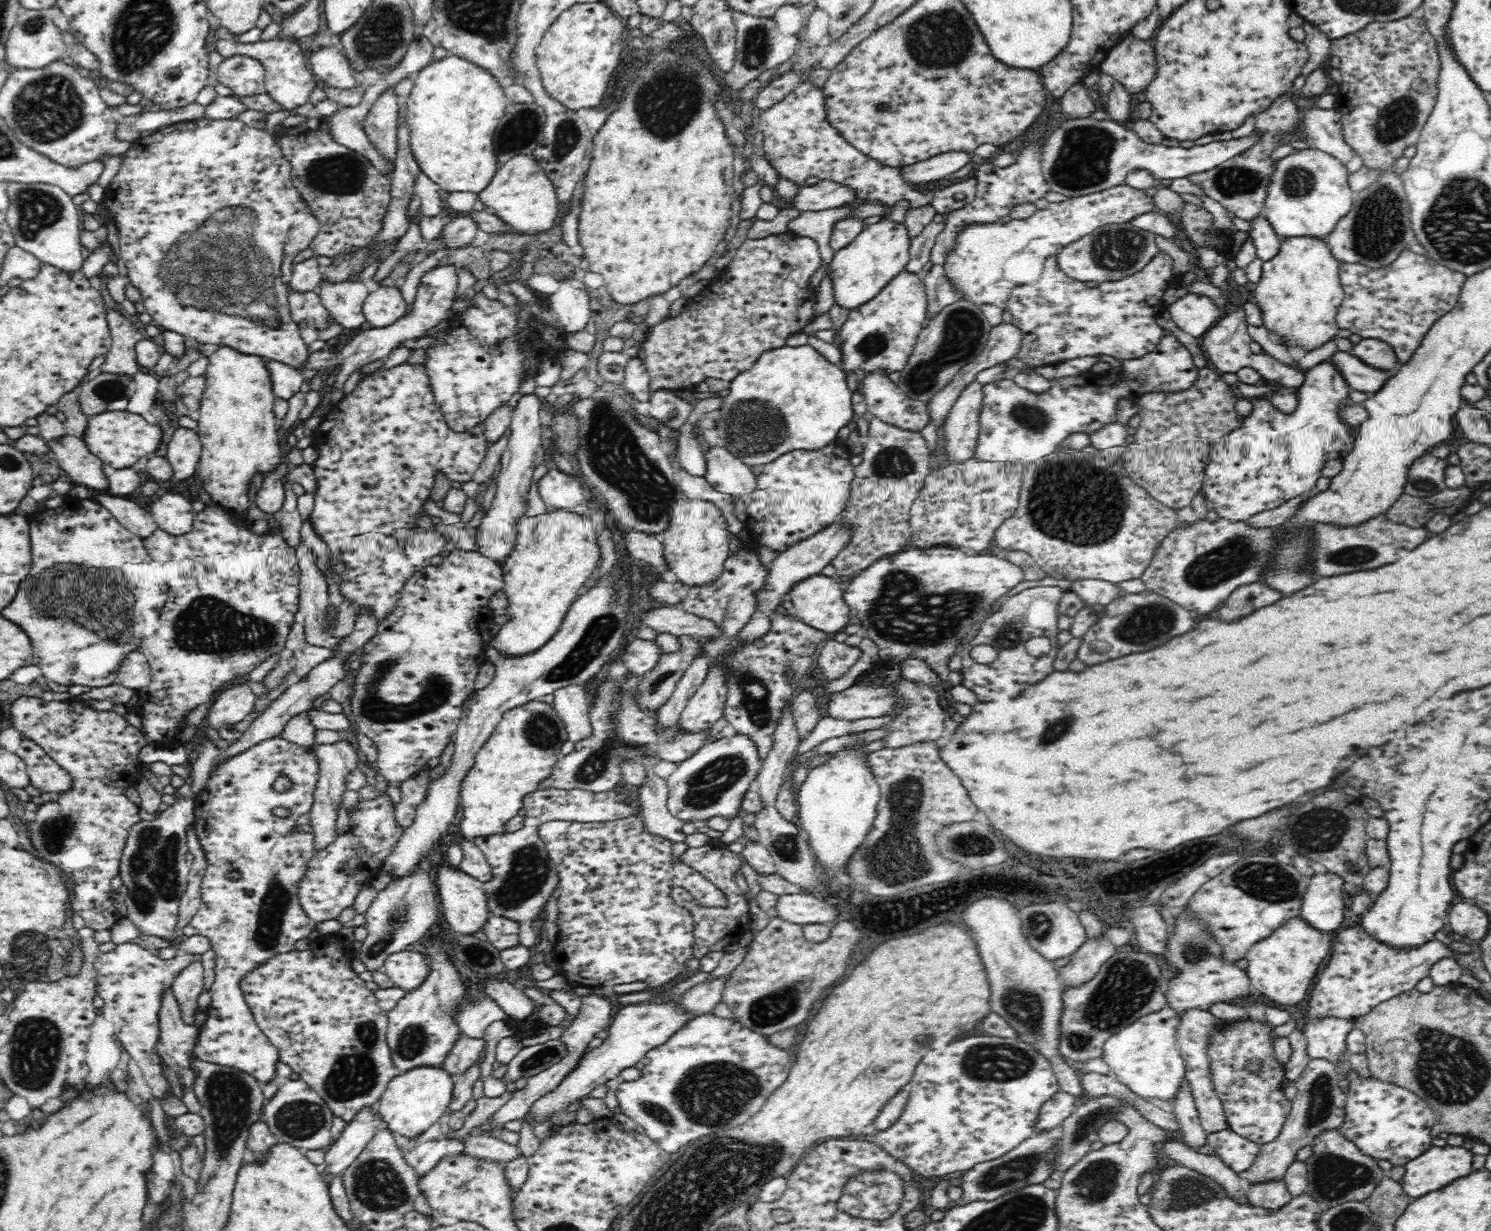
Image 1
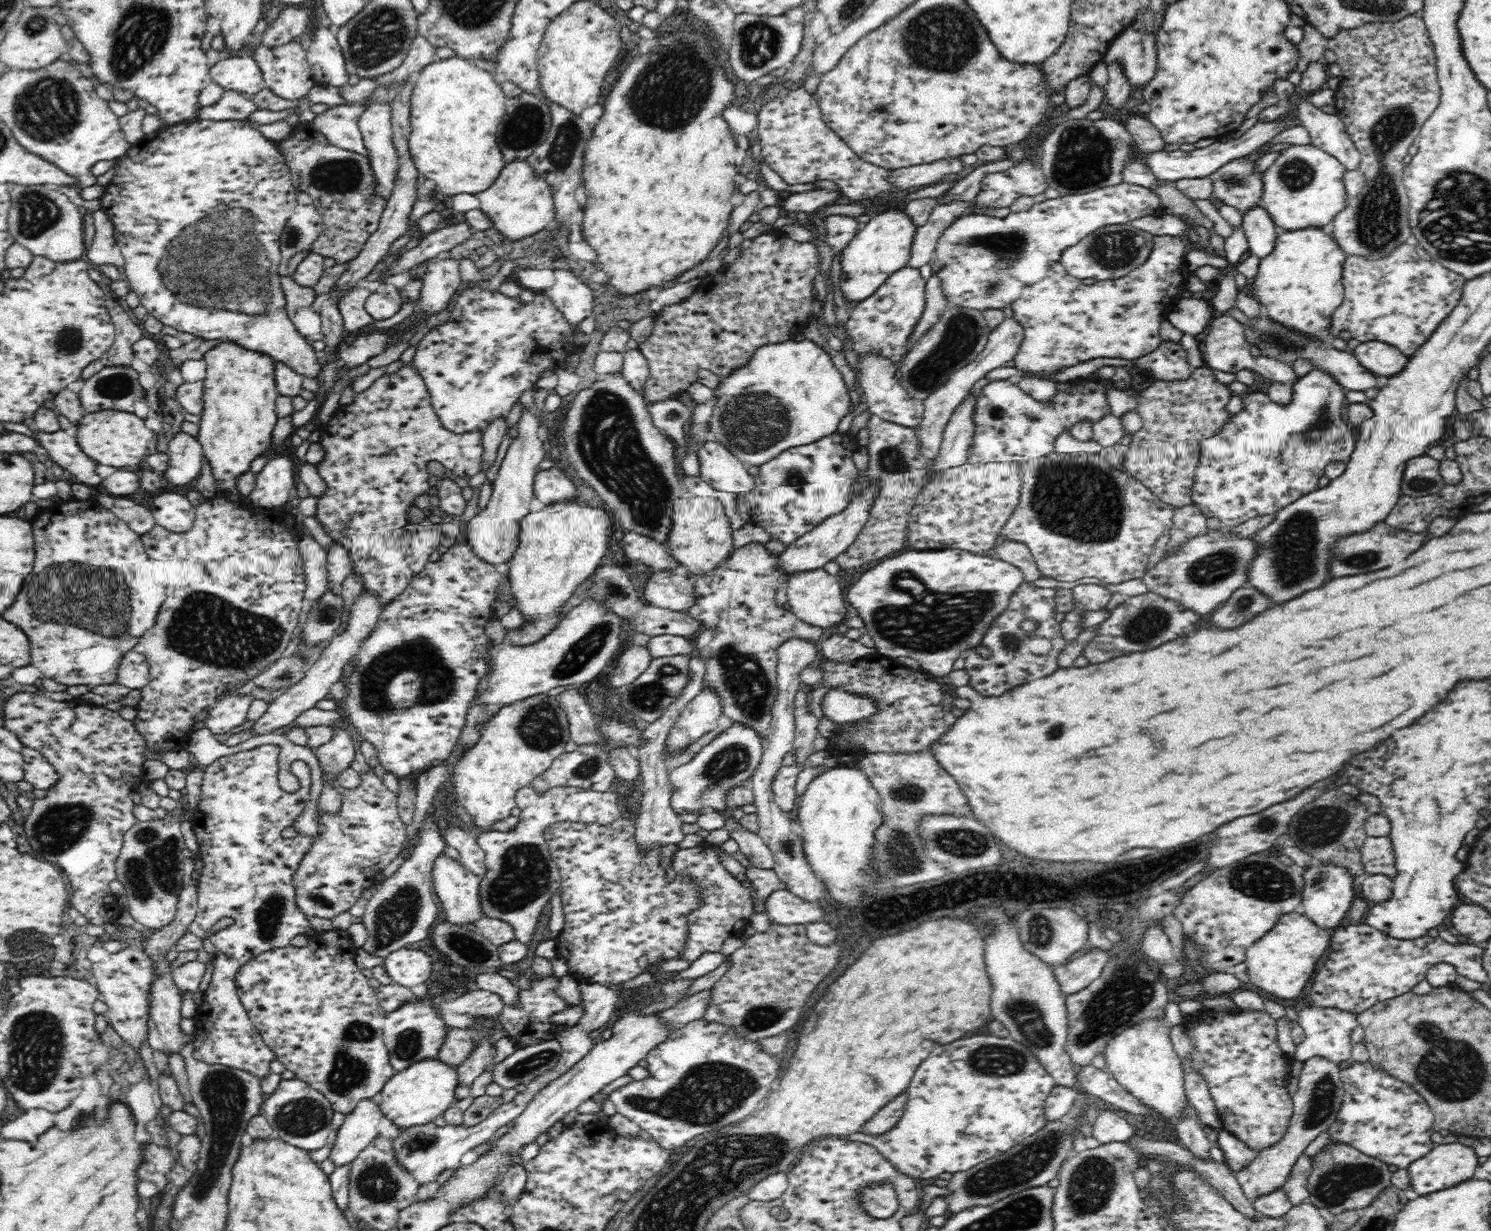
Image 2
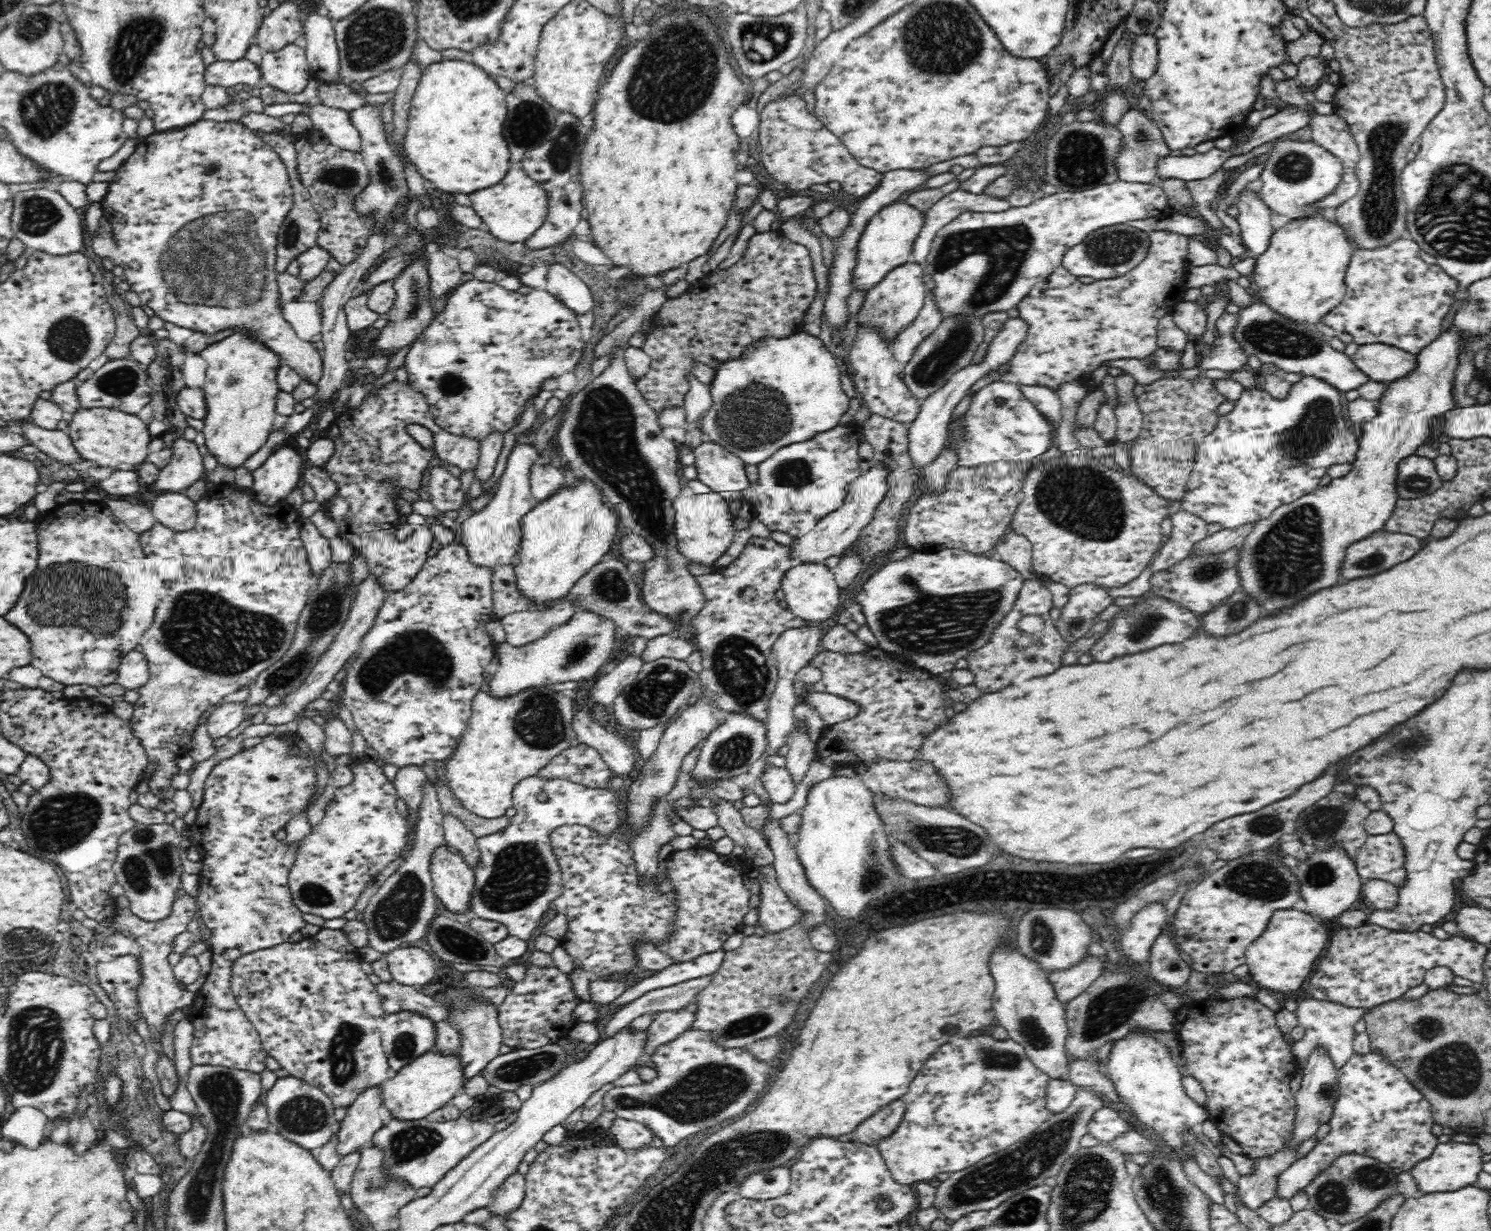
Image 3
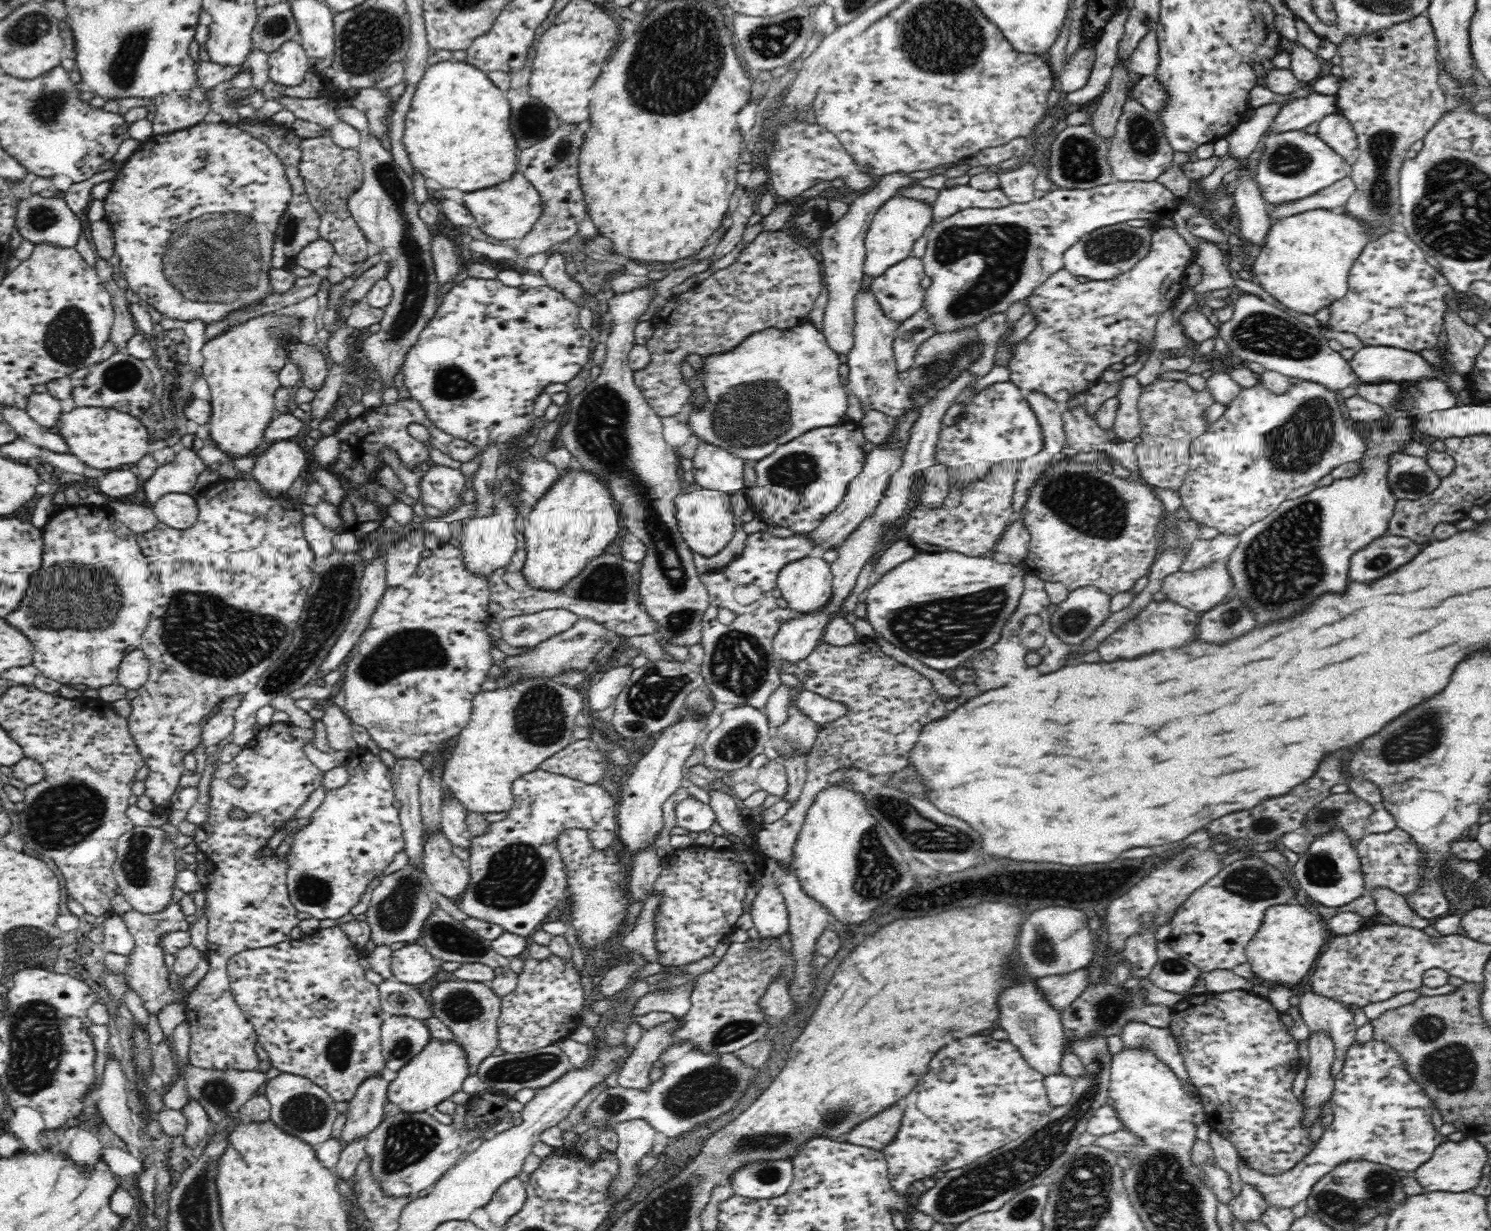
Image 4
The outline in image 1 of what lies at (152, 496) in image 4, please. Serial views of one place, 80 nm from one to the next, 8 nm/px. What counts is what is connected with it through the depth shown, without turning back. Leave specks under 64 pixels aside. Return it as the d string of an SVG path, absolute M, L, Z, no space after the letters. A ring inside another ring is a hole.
M178 427L167 443L168 462L172 464L172 478L186 481L196 477L201 457L201 442L197 431Z

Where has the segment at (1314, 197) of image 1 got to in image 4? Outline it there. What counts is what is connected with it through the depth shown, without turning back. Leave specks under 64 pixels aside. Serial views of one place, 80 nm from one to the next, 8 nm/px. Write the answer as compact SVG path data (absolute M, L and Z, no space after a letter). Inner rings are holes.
M1270 129L1260 143L1263 151L1258 156L1254 177L1266 203L1278 204L1312 196L1350 175L1351 165L1336 154L1319 134L1310 134L1305 129L1284 132Z

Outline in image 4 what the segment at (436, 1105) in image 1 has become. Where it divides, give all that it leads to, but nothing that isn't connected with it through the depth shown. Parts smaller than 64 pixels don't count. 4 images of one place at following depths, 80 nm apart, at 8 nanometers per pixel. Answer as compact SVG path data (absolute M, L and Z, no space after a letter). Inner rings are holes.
M431 1038L430 1042L397 1072L396 1079L389 1082L386 1099L398 1104L398 1108L406 1112L432 1111L438 1102L461 1090L464 1079L473 1073L470 1068L467 1052L460 1043Z

